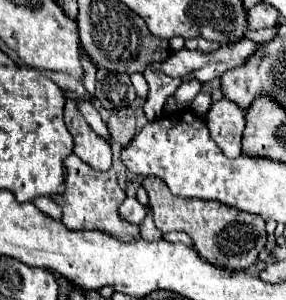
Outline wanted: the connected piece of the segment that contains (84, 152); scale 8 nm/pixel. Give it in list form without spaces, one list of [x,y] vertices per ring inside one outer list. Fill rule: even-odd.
[[[68,99],[64,107],[64,123],[74,137],[74,155],[78,155],[94,169],[108,171],[112,167],[112,147],[106,139],[98,137],[98,133],[94,133],[86,125],[84,117],[76,107],[76,101],[72,99]]]

